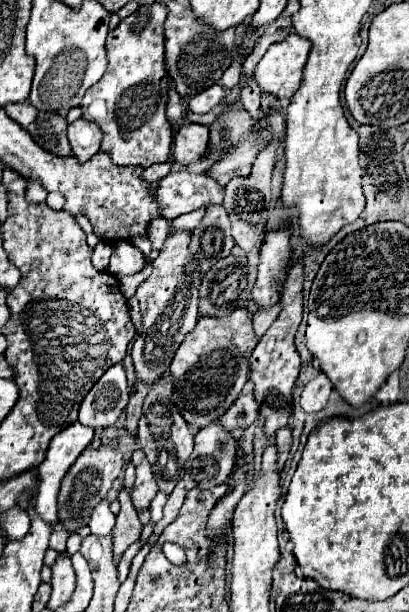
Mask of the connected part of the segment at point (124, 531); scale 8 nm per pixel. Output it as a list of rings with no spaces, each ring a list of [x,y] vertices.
[[[125,488],[119,490],[119,500],[121,500],[121,512],[117,516],[117,524],[113,528],[113,538],[115,538],[115,560],[119,562],[121,554],[127,550],[129,544],[133,544],[135,540],[139,540],[141,536],[141,522],[137,518],[137,510],[131,504],[129,494],[125,492]]]

